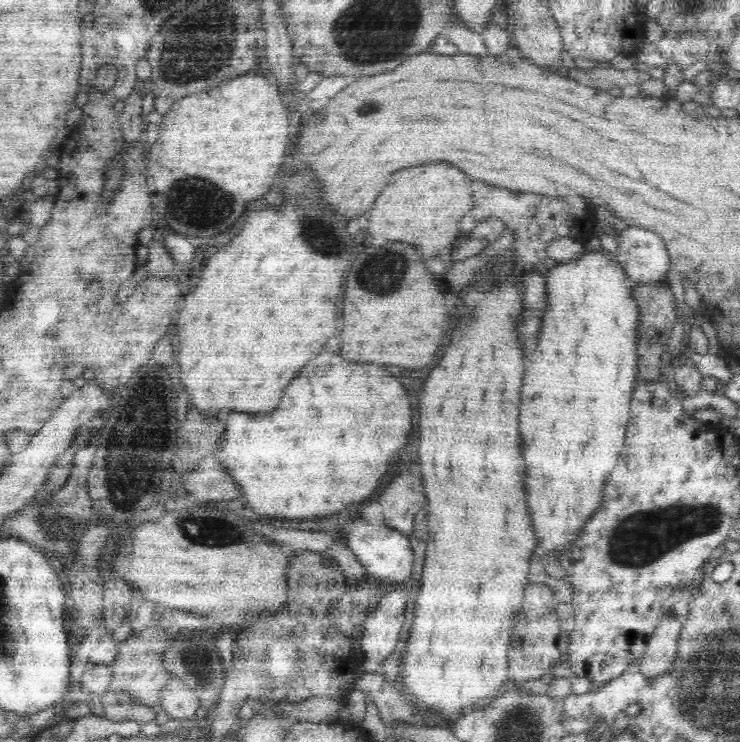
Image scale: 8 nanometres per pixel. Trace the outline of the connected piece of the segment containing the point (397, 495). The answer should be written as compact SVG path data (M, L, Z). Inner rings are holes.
M400 472L380 494L378 498L382 505L386 526L399 530L407 537L412 534L414 515L424 506L424 486L420 476L412 472Z

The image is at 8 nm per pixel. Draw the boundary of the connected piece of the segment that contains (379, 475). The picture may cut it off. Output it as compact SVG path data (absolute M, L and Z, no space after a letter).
M320 352L292 380L286 398L280 400L276 410L266 414L230 412L225 425L226 436L216 457L242 486L246 496L241 498L248 498L248 506L274 518L314 518L328 516L350 502L374 494L390 468L392 456L408 442L412 408L404 386L382 366L352 364L336 352Z

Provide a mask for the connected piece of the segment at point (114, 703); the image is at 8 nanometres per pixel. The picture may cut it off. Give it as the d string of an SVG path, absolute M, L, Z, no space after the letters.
M123 691L108 692L102 698L105 717L112 721L135 720L140 724L152 722L156 714L150 706L134 701Z

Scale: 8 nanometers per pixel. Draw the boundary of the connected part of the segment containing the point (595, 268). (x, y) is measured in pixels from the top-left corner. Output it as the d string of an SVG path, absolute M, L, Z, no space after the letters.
M584 251L579 259L567 262L554 262L550 265L550 272L546 276L546 290L548 290L548 308L544 312L544 326L538 334L538 344L530 356L530 366L524 376L524 388L522 388L522 404L520 404L520 432L522 432L522 454L528 472L524 474L526 492L528 492L528 513L532 517L532 529L545 553L553 555L559 560L564 554L564 548L572 544L579 533L579 530L587 523L587 520L599 509L602 498L604 498L604 485L607 476L616 466L619 454L623 450L626 438L628 421L630 420L630 402L633 392L638 385L636 374L638 374L638 350L636 347L636 336L638 336L638 303L632 299L631 283L626 271L620 267L616 254L604 251Z

